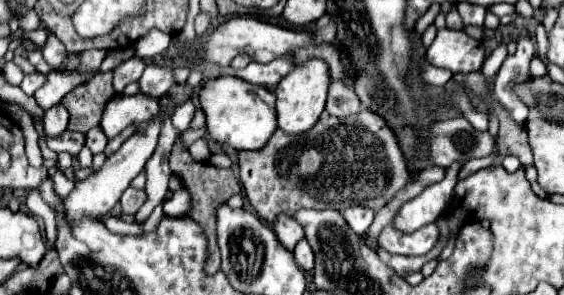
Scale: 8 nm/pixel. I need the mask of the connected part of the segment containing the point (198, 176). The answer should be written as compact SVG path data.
M179 140L175 142L175 148L171 152L171 158L169 158L169 166L173 170L173 174L177 174L185 188L191 192L191 198L193 198L193 210L189 212L189 216L199 222L207 234L209 258L205 263L205 273L215 274L220 270L221 266L221 255L217 245L217 230L216 230L216 210L219 204L223 204L225 200L229 200L233 194L239 194L235 192L235 186L219 186L219 168L211 166L211 164L205 164L205 162L195 162L191 158L191 154L187 150L181 148Z

